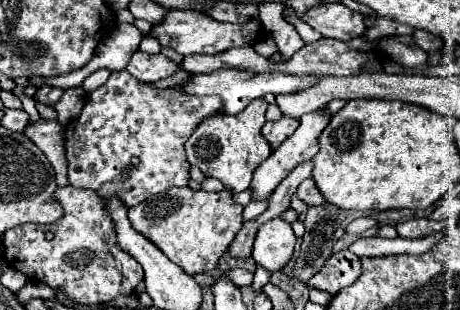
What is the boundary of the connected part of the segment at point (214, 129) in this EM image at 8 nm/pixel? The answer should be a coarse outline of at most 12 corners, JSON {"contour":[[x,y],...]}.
{"contour":[[267,101],[205,119],[185,143],[189,163],[245,191],[271,155]]}

